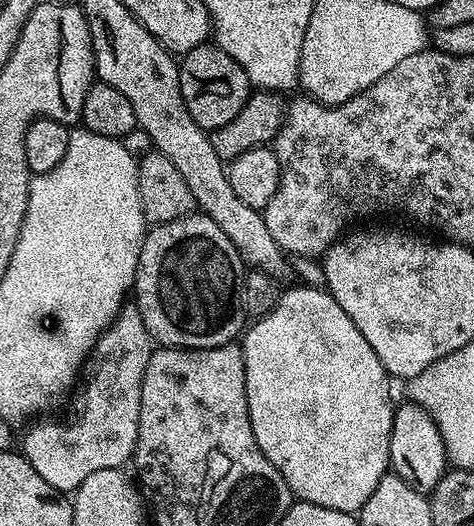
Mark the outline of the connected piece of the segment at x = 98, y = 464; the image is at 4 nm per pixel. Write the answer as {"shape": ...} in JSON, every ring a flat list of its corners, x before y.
{"shape":[[125,304,120,310,119,315,114,319,114,323,101,335,98,343,92,348,92,356,86,362,86,373,89,373,88,382,84,385,84,390,80,394,77,392,76,397,76,418,72,422,68,421,40,421,44,419,36,419,31,422,32,425,24,433,24,449,22,455,34,467,34,471,38,471,38,475,42,475,42,479,46,479,46,483,50,483,50,487,60,490,61,493,68,495,77,490,79,486,90,475,94,475,94,471,102,471,103,469,119,469,127,466,132,459,132,453,136,449,136,440,138,439,138,411,142,407,142,379,146,375,146,363,150,363,154,352,154,342,152,336,146,331,146,327,142,323,142,315,136,309,135,304]]}

